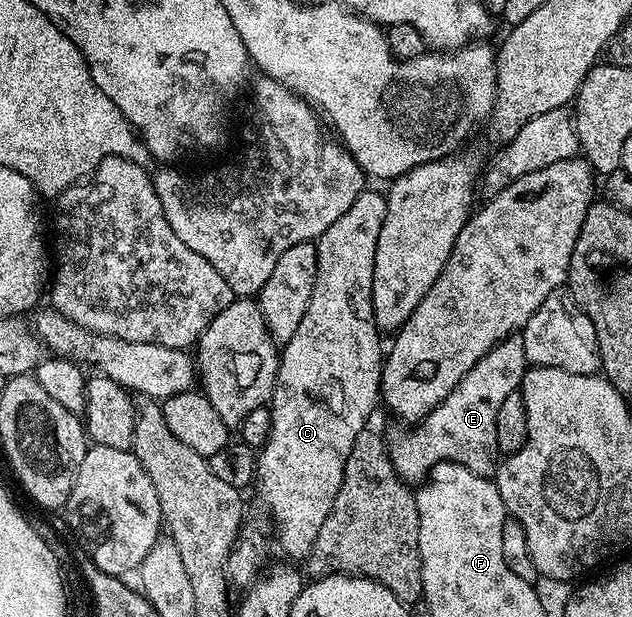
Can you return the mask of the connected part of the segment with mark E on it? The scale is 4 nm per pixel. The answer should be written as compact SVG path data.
M521 336L505 337L492 349L464 379L422 421L413 427L402 427L399 433L388 437L390 462L396 467L400 479L417 487L429 477L432 467L445 461L460 463L481 477L490 477L500 464L496 443L496 415L508 395L519 392L522 376L528 362L524 355Z

